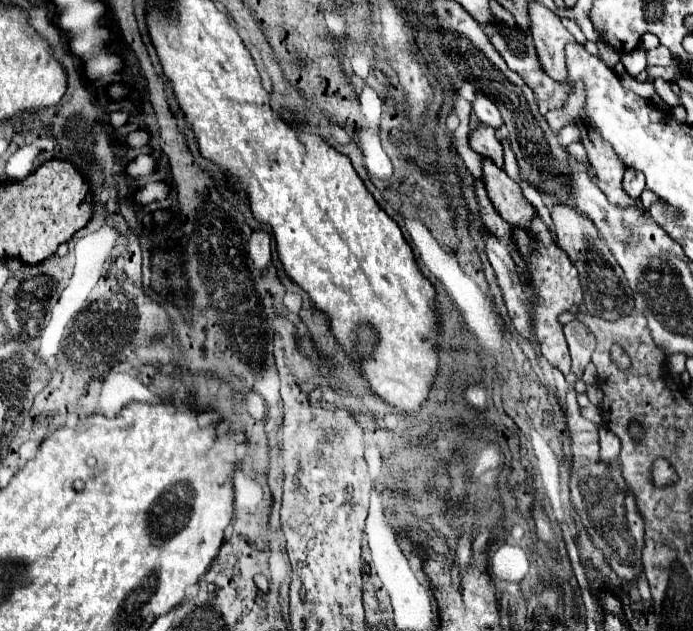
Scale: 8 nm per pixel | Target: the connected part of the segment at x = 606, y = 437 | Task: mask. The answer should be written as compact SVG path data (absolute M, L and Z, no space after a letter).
M605 425L599 427L599 445L601 445L601 451L599 453L601 453L601 459L603 461L613 463L619 457L621 443L619 443L619 439Z

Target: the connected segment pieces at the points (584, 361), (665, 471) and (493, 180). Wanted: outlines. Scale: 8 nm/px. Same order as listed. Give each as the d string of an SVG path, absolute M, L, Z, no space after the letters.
M571 321L565 325L565 339L571 351L571 359L573 359L573 373L581 375L583 369L591 363L591 355L595 351L595 339L593 333L589 331L589 327L581 321Z
M661 459L661 461L655 465L655 469L653 469L653 481L655 481L657 485L667 485L667 483L671 483L671 481L675 481L675 479L677 479L677 475L675 475L673 467Z
M483 157L481 159L481 169L483 169L483 183L485 183L485 191L489 201L493 203L495 211L509 221L509 225L513 223L525 223L525 219L529 219L529 211L535 211L533 205L523 197L519 185L507 177L507 173L503 169L499 169L493 159Z

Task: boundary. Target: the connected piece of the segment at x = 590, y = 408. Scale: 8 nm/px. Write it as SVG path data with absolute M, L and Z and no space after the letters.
M577 393L577 403L579 403L581 415L583 415L585 419L589 419L589 421L591 421L591 423L595 423L595 425L599 425L599 423L601 423L601 411L599 411L599 407L591 405L585 393Z

